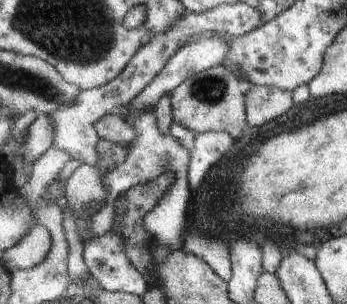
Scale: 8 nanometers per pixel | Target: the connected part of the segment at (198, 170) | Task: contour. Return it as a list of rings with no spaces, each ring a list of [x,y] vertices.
[[[175,121],[170,133],[191,152],[189,181],[192,190],[201,187],[209,169],[217,165],[235,143],[234,137],[226,132],[196,132]]]

